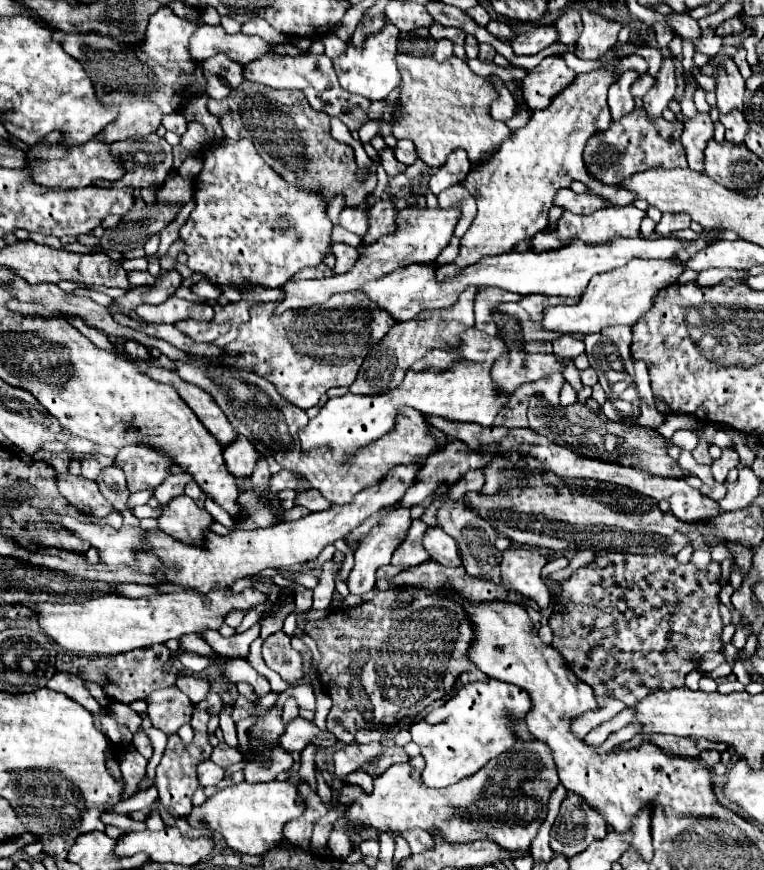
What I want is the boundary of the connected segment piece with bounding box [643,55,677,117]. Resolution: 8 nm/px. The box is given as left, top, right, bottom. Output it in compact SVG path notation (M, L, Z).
M665 55L663 57L663 65L655 77L655 85L653 89L643 97L643 107L645 111L649 111L649 115L653 117L661 117L661 111L667 107L667 103L673 99L675 95L675 65L673 65L673 57Z

